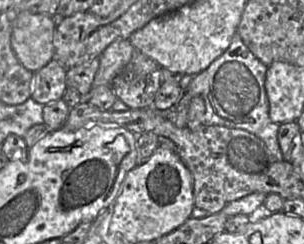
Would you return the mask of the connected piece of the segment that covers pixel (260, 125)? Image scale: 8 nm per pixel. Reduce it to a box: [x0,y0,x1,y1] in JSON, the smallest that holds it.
[188,32,283,161]

